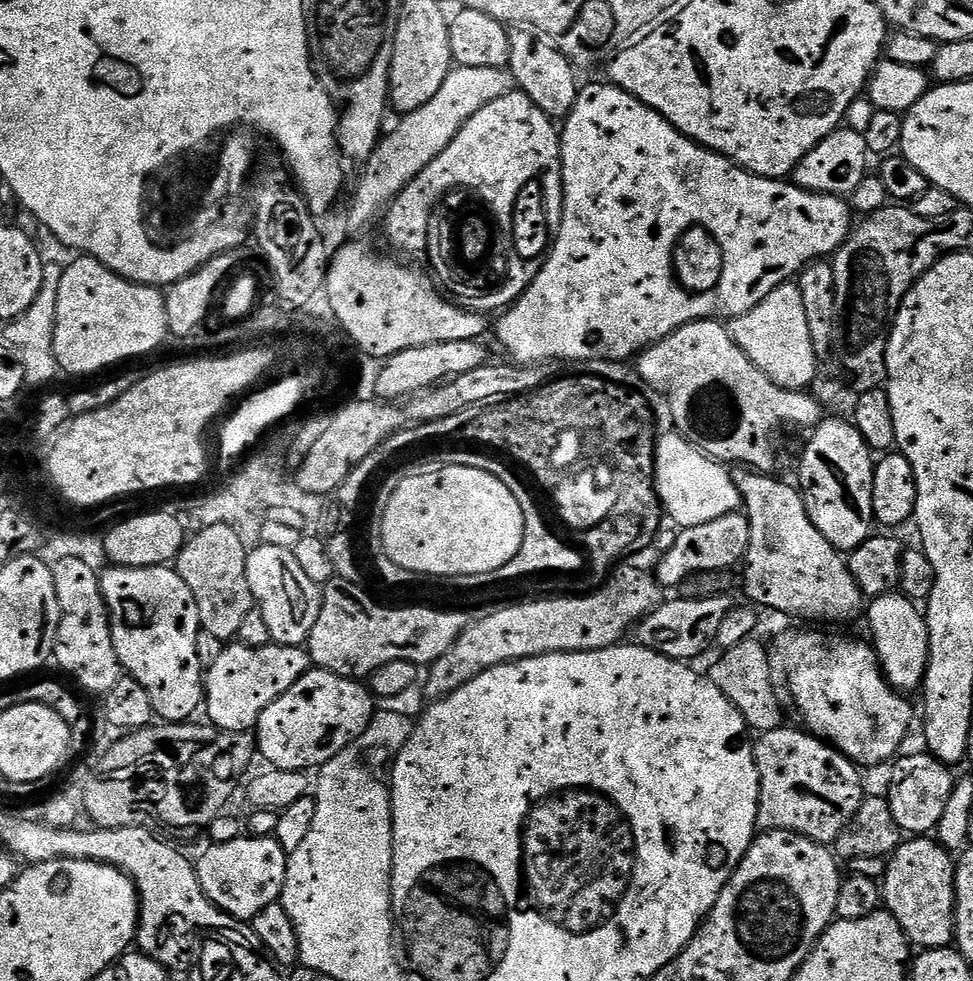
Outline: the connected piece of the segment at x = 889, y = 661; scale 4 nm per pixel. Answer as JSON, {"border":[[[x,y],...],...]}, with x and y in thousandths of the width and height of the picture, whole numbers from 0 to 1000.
{"border":[[[920,602],[899,609],[891,617],[891,626],[892,640],[896,643],[894,652],[909,690],[926,707],[937,707],[940,701],[942,704],[950,696],[950,688],[954,686],[954,639],[949,623],[932,608]]]}

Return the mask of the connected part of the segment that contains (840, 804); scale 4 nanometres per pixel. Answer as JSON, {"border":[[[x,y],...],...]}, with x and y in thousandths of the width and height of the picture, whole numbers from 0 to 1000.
{"border":[[[810,741],[786,746],[775,758],[781,786],[780,843],[790,848],[819,848],[842,860],[858,861],[889,815],[885,784],[842,750]]]}

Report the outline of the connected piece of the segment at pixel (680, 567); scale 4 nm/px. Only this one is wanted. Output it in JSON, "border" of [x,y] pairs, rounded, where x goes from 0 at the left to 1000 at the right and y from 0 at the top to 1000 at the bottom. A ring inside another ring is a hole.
{"border":[[[760,521],[746,524],[742,528],[734,528],[734,532],[726,532],[721,536],[704,538],[698,544],[700,546],[688,557],[687,564],[679,569],[678,576],[672,579],[674,590],[687,601],[698,600],[699,594],[714,583],[755,580],[755,575],[761,575],[769,566],[772,555],[772,536],[768,525]]]}

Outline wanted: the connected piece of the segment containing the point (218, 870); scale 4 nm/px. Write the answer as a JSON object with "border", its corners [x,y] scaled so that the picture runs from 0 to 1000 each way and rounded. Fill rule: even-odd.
{"border":[[[252,850],[247,853],[246,856],[240,858],[228,858],[227,860],[218,860],[214,862],[214,865],[207,871],[206,877],[200,878],[201,890],[206,896],[206,902],[208,907],[213,911],[218,918],[226,925],[230,930],[235,930],[240,936],[246,938],[253,938],[258,940],[261,935],[265,932],[265,928],[273,928],[273,924],[285,920],[288,916],[288,912],[292,909],[292,900],[294,899],[294,891],[296,890],[296,875],[297,870],[290,866],[290,862],[284,857],[279,851],[275,852],[258,852],[258,850]]]}

